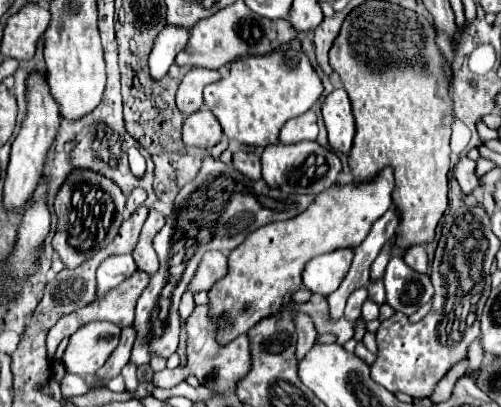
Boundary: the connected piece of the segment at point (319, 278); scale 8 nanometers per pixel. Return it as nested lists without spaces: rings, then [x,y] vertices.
[[[340,248],[324,256],[316,256],[302,272],[304,288],[322,296],[330,296],[348,274],[352,256],[354,254],[350,248]]]

